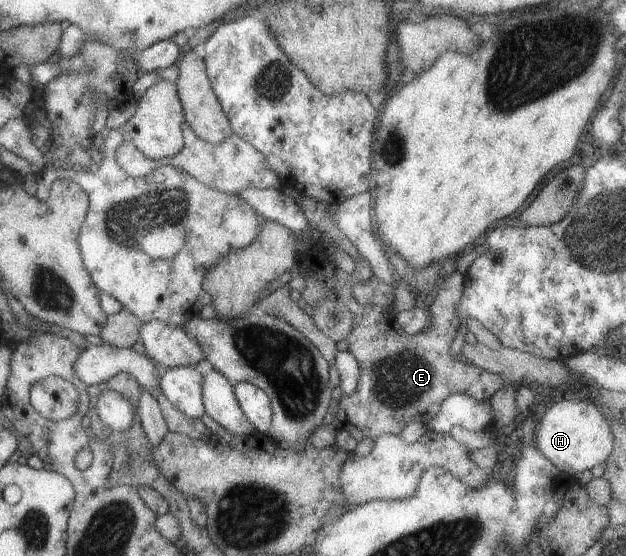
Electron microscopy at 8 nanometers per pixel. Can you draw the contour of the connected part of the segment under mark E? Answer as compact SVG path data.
M358 256L354 261L352 274L346 274L336 269L336 281L333 282L336 297L348 308L352 314L352 332L343 338L343 347L356 358L360 366L360 374L356 384L356 390L348 396L341 396L336 412L335 424L337 427L347 430L356 441L363 438L378 438L381 434L391 434L399 436L401 430L410 423L422 423L425 425L430 419L434 418L442 401L447 396L454 393L468 394L474 400L488 400L494 392L502 388L505 384L496 374L487 370L482 370L477 366L454 359L449 355L450 342L461 325L458 316L456 316L456 303L462 296L464 276L458 271L451 273L445 279L441 280L434 296L426 306L433 313L432 319L428 320L428 325L424 330L416 334L408 334L398 328L394 322L394 316L391 309L385 309L379 306L362 306L352 298L352 284L364 280L370 280L373 274L370 265L362 256Z

